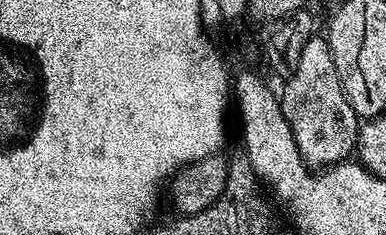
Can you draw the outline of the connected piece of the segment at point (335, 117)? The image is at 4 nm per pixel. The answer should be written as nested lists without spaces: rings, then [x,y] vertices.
[[[314,35],[310,38],[306,47],[302,47],[302,59],[298,59],[294,75],[283,85],[284,93],[279,94],[282,115],[302,160],[309,167],[327,167],[349,160],[356,148],[362,121],[346,99],[338,67],[334,67],[334,59],[328,49],[327,36]]]

